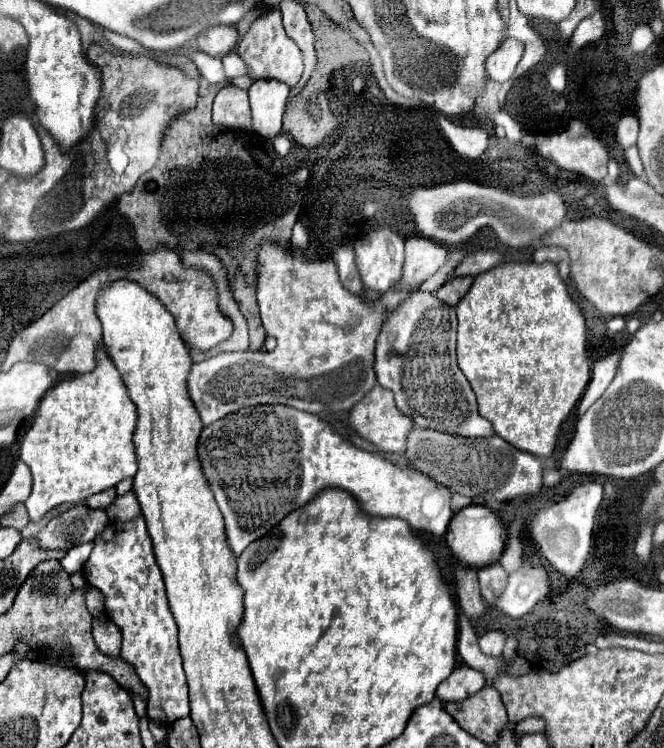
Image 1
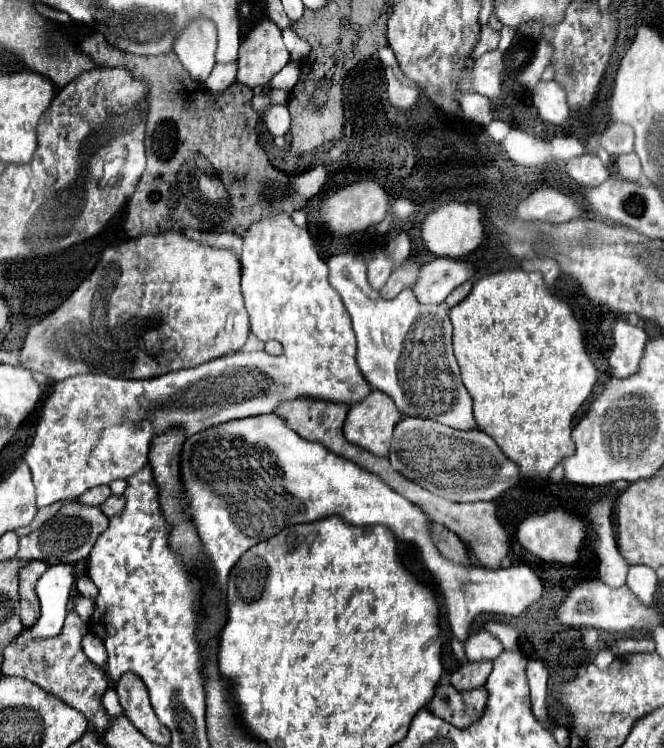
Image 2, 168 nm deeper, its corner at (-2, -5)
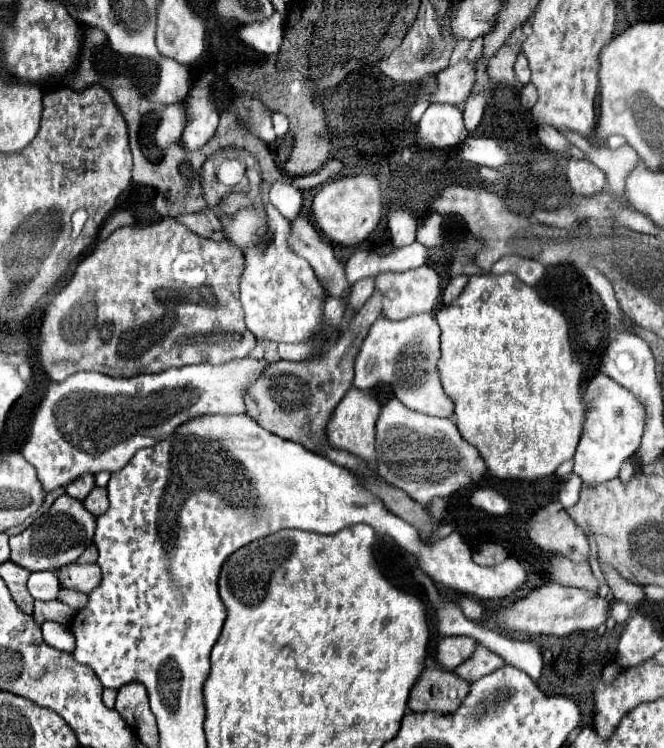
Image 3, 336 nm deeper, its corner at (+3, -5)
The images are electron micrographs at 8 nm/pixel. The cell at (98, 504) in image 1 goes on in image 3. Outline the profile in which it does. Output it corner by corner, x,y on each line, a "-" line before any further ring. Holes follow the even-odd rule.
84,474
76,482
72,482
72,484
66,486
66,494
72,496
72,498
76,498
76,500
84,500
92,492
94,486
96,486
94,484
94,476
92,474

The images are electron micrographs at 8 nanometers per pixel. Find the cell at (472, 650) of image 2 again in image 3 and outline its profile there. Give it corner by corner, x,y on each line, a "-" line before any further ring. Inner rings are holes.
442,636
438,642
438,662
446,670
454,670
464,660
472,656
472,650
476,648
476,640
468,636

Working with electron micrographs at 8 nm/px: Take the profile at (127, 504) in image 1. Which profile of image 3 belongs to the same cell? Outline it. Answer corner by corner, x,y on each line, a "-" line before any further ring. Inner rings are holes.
94,488
82,504
84,504
86,510
90,510
94,516
104,514
104,512
108,510
108,492
106,492
106,488

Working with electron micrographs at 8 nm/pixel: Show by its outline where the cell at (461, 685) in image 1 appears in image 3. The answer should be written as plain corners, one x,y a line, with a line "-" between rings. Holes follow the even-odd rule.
478,644
476,646
476,652
466,662
462,662
454,670
454,674
460,676
460,678
464,678
466,682
476,682
478,678
490,674
498,666
504,666
504,660
498,654
494,654
488,648
484,648
482,644

